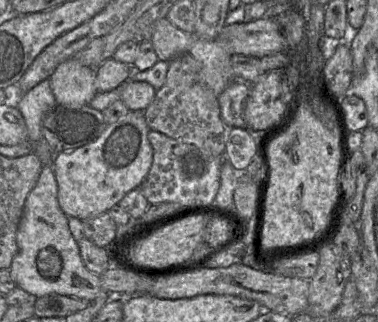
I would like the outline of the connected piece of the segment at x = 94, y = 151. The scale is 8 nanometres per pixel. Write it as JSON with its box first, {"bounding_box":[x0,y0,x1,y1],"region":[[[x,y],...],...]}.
{"bounding_box":[53,111,152,220],"region":[[[129,111],[113,124],[106,125],[102,133],[92,142],[54,155],[53,172],[58,185],[58,203],[66,216],[84,220],[107,212],[131,190],[139,187],[152,164],[152,147],[147,134],[150,131],[143,112]]]}

